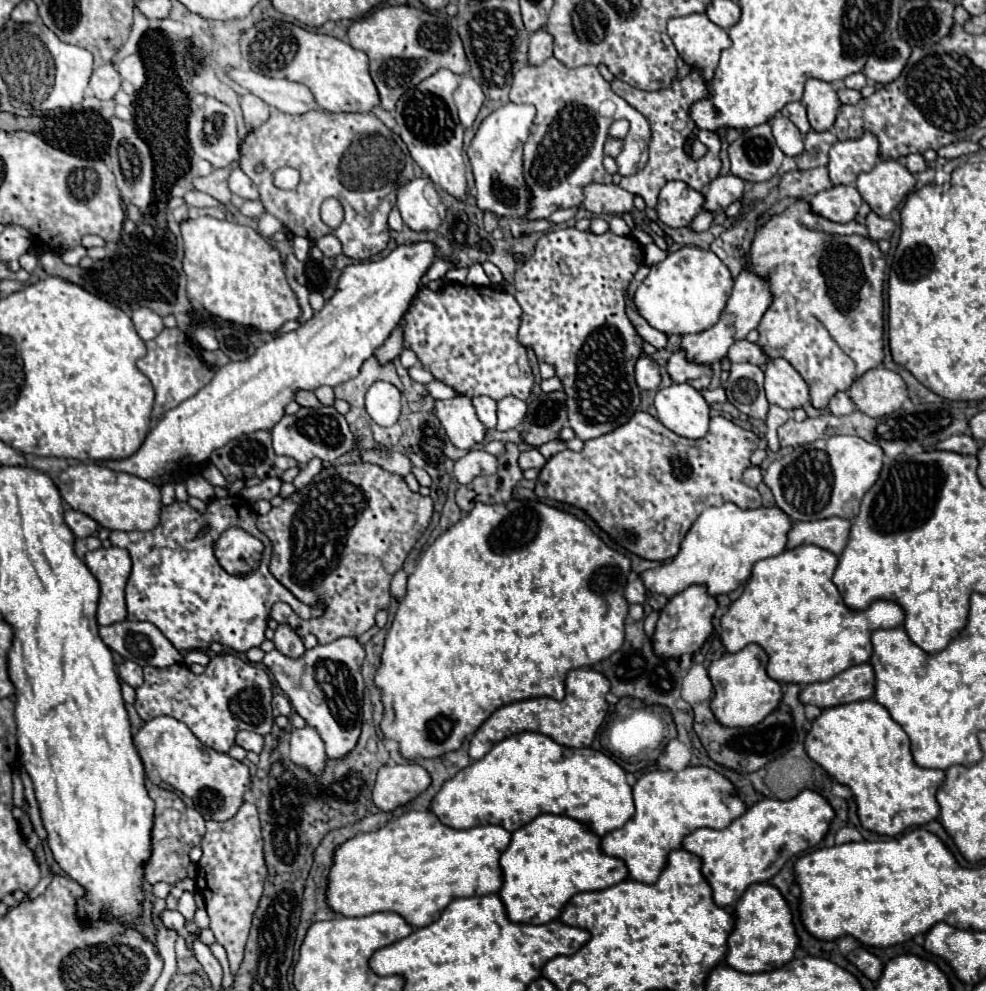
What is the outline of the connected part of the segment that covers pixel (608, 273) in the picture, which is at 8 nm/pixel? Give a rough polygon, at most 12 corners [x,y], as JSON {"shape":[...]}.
{"shape":[[547,231],[515,273],[519,341],[583,441],[639,409],[633,237]]}

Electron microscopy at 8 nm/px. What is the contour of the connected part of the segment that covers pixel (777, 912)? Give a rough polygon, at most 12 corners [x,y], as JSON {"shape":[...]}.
{"shape":[[769,883],[733,907],[725,963],[759,973],[793,959],[791,909]]}

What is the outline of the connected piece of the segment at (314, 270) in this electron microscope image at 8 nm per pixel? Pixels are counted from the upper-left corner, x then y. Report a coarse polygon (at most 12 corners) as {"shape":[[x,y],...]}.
{"shape":[[307,261],[307,289],[333,297],[339,269],[325,269]]}

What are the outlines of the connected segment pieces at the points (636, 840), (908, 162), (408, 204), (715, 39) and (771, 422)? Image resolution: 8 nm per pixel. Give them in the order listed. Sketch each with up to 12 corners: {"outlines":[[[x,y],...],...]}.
{"outlines":[[[709,767],[649,771],[635,815],[601,837],[629,879],[657,883],[695,829],[723,829],[745,803]],[[907,155],[905,167],[911,173],[927,169],[923,155]],[[427,177],[397,193],[403,223],[413,231],[441,225],[441,197]],[[705,13],[669,19],[679,57],[711,83],[727,31]],[[771,405],[767,415],[767,443],[779,451],[777,429],[789,419],[789,413]]]}

